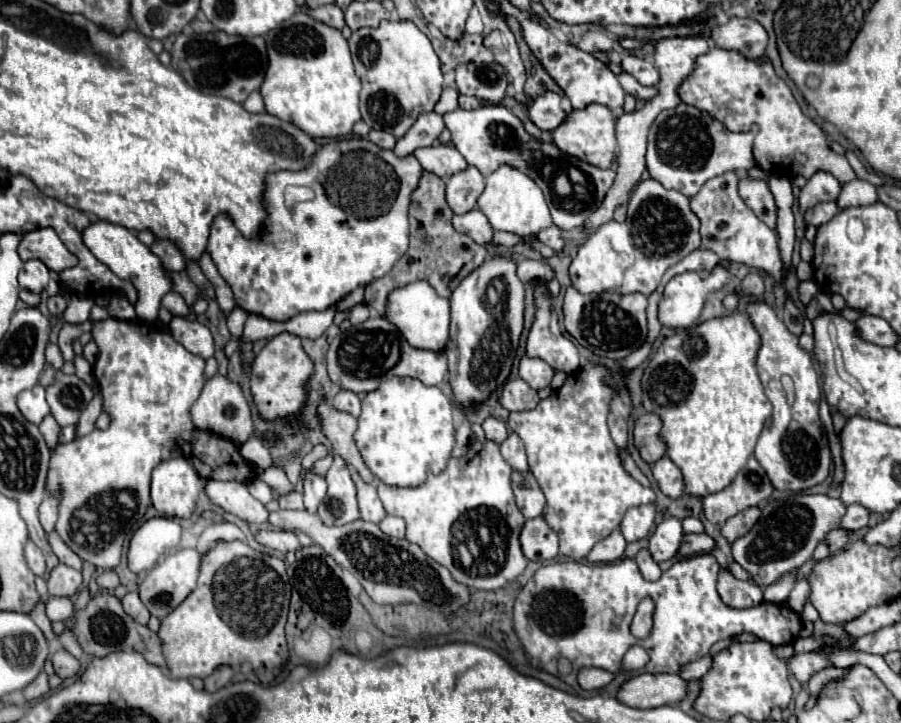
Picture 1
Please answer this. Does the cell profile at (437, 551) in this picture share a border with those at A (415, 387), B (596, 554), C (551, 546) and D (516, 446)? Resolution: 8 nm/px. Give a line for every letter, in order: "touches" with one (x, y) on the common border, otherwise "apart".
A: touches (419, 484)
B: apart
C: touches (520, 543)
D: touches (504, 458)

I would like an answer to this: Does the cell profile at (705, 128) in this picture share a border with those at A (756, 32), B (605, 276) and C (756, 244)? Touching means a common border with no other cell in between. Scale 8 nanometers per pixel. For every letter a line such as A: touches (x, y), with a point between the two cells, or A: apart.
A: apart
B: touches (669, 188)
C: touches (713, 178)

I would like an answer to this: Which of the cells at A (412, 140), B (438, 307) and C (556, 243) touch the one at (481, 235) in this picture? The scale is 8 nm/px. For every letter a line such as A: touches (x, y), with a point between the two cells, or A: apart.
A: apart
B: apart
C: apart

